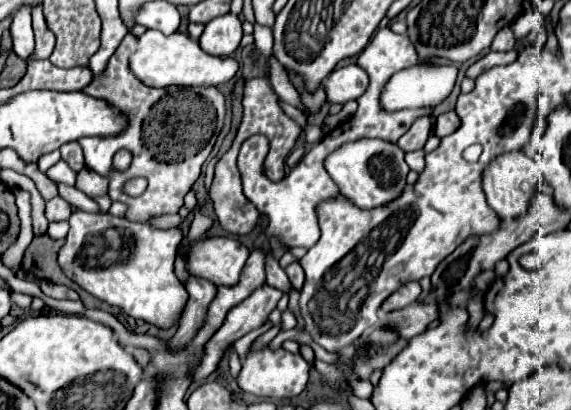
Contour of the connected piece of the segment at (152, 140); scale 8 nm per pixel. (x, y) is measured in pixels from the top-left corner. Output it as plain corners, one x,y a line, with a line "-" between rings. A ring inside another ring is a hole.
127,34
123,38
123,42
119,44
117,52
107,62
107,68
99,76
93,76
91,84
87,88
83,88
85,94
89,94
93,98
99,98
99,100
105,100
107,104
111,104
111,108
125,114
127,122
129,122
127,128
123,132
119,132
119,136
93,136
93,138
89,136
89,138
79,140
79,144
83,148
85,168
89,168
89,170
93,170
99,176
105,176
109,180
107,196
113,202
117,200
117,202
127,204
125,216
131,222
149,222
151,218
179,212
179,208
183,206
183,196
191,190
191,186
199,178
201,166
209,158
209,154
213,150
213,144
217,142
217,136
219,136
219,132
221,132
221,128
225,124
227,108
225,108
225,98
217,88
187,88
187,100
173,100
173,94
177,94
177,92
167,90
167,88
151,88
151,86
145,86
143,82
139,82
131,74
129,66
123,60
123,54
131,54
135,50
135,46
137,46
137,38
-
117,150
127,150
133,156
131,166
127,170
123,170
123,172
113,168
113,156
115,156
-
133,176
145,176
147,178
147,190
137,198
131,198
131,196
121,192
121,186

